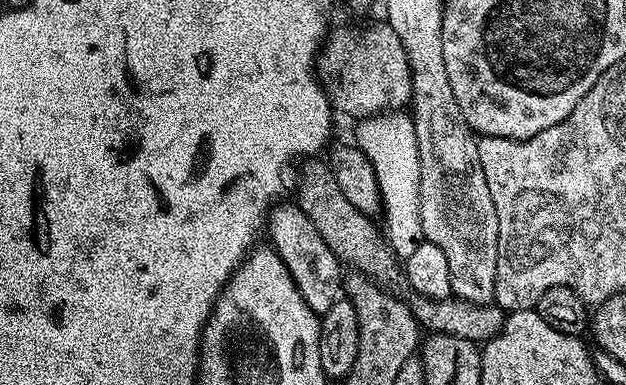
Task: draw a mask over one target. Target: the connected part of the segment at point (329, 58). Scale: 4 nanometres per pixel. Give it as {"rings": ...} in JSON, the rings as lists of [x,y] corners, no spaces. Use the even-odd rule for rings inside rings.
{"rings":[[[385,22],[371,24],[360,32],[355,28],[334,29],[319,50],[317,75],[336,113],[366,118],[406,109],[411,102],[411,63],[397,30]]]}

